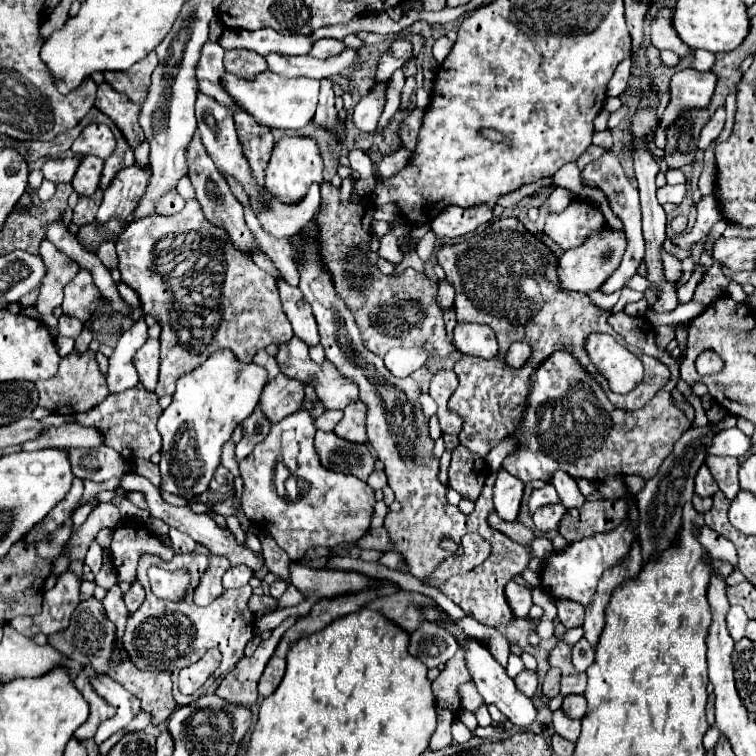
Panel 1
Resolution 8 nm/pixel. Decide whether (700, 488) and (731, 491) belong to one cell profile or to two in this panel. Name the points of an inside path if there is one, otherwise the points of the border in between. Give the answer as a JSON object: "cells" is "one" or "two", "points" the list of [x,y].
{"cells":"two","points":[[706,463],[709,467],[709,470],[711,471],[711,474],[713,475],[713,478],[717,481],[717,484],[719,485],[719,490]]}

